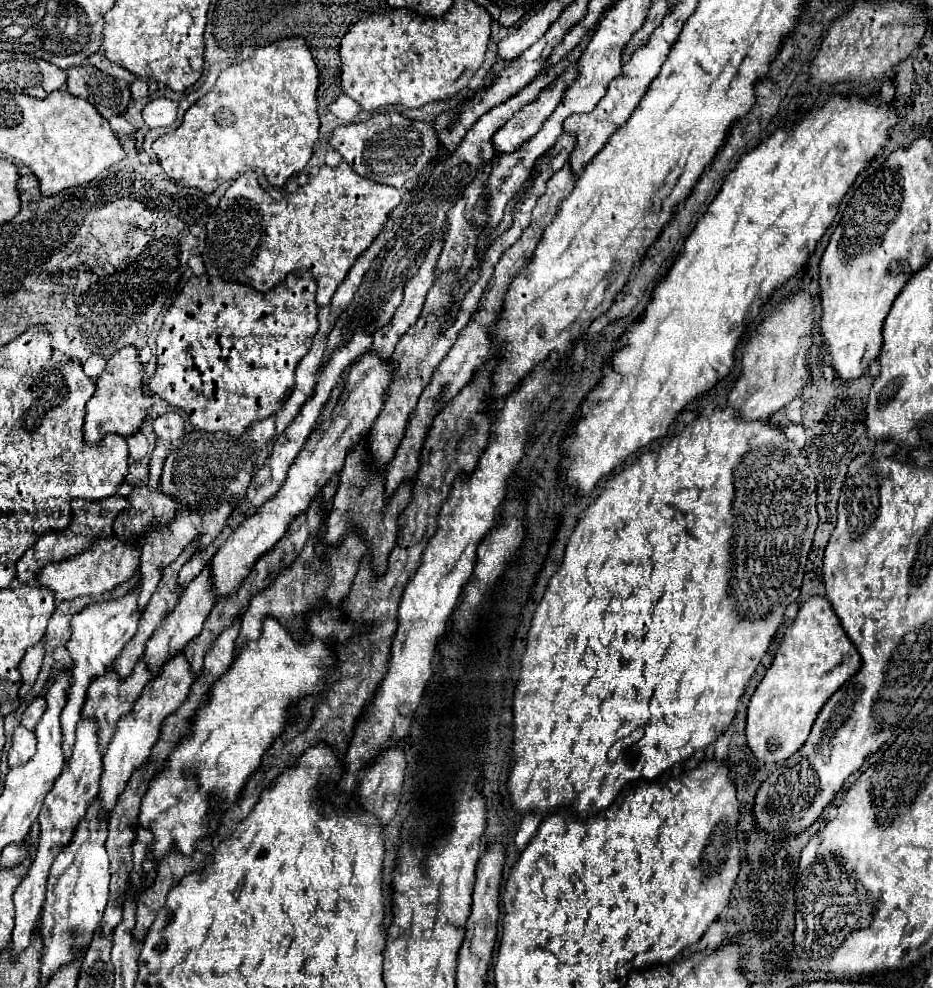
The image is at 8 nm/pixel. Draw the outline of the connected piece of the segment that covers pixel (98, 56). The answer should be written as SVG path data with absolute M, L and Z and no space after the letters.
M98 50L96 54L92 54L92 56L88 58L88 62L90 62L92 66L96 66L98 70L102 70L102 72L106 72L106 74L114 76L114 78L122 78L122 80L126 80L128 84L132 84L132 82L136 80L136 76L134 76L134 74L130 74L128 70L124 70L124 68L120 68L120 66L116 66L116 64L112 64L112 62L108 62L108 58L104 56L104 52L102 52L102 50Z

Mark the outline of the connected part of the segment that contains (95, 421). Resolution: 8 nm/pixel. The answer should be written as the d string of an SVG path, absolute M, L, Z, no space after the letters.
M124 346L106 362L104 372L96 380L96 392L86 404L86 422L84 422L86 444L96 444L108 434L120 434L124 438L130 438L144 426L146 414L152 408L154 400L144 394L142 376L144 366L138 362L138 350L132 346Z

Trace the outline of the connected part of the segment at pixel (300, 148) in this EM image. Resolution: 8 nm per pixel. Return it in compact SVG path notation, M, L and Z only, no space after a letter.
M288 38L256 50L256 54L236 66L220 72L216 86L202 96L184 114L182 124L152 144L166 176L178 186L192 186L204 194L212 194L222 182L240 176L246 170L260 170L268 184L282 186L290 176L298 174L310 160L314 142L318 140L320 120L316 114L318 68L302 38Z

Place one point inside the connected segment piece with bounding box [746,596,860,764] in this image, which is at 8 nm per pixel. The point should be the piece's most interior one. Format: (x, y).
(815, 658)

